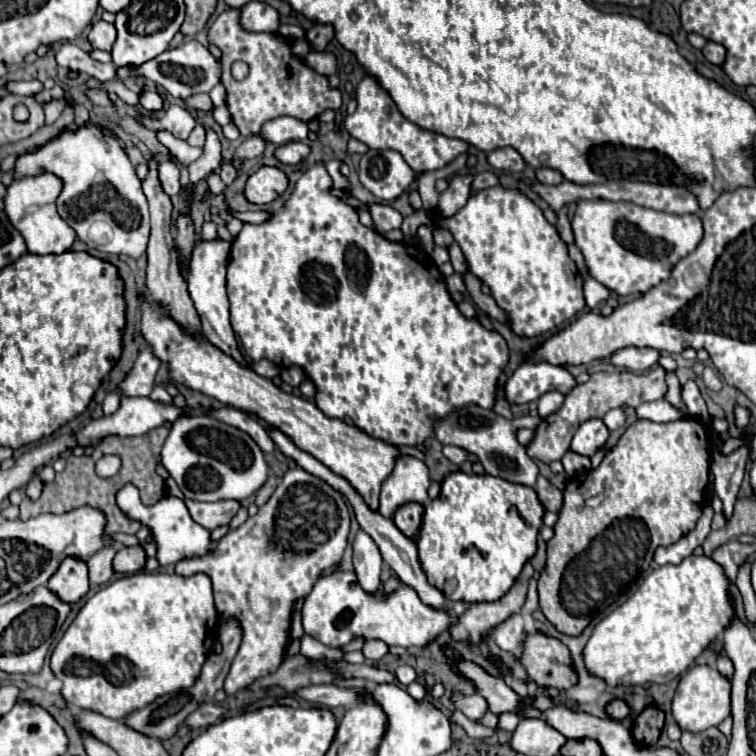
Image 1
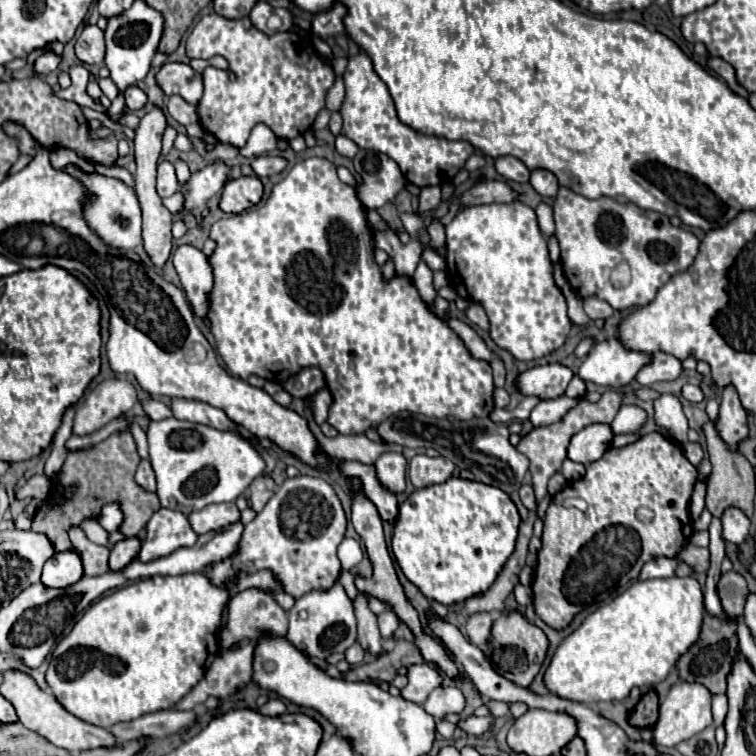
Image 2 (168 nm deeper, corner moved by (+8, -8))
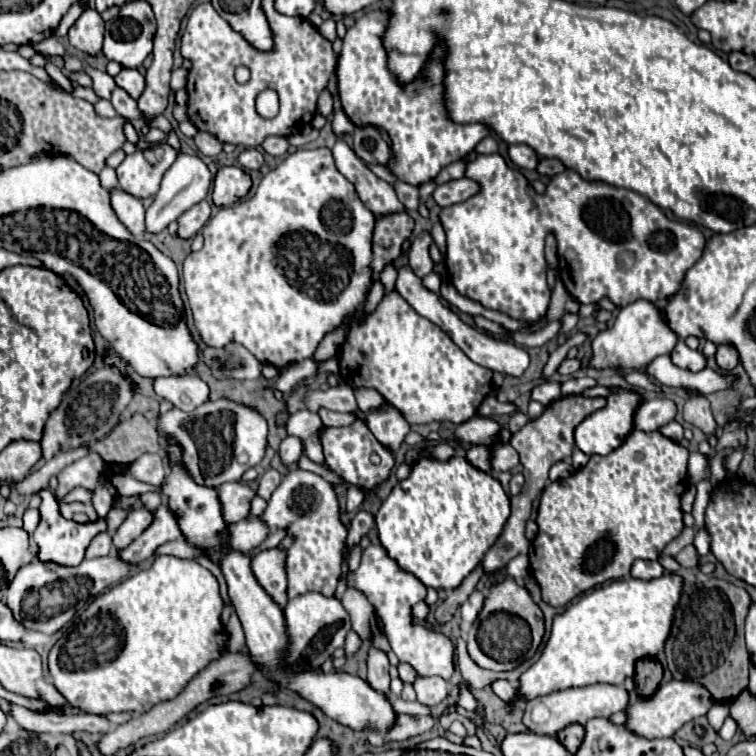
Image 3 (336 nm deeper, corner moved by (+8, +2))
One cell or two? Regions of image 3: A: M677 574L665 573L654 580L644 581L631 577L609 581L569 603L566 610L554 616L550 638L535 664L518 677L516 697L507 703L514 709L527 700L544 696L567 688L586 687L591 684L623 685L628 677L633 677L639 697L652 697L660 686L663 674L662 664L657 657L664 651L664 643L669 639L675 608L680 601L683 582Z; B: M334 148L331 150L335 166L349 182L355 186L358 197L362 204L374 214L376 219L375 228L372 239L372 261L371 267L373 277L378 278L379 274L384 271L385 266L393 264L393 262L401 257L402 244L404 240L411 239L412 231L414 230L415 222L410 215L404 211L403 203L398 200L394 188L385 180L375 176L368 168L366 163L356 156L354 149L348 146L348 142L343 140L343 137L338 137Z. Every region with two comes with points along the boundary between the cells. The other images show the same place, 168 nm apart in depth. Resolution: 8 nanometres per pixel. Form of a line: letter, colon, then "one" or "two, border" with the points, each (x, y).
A: two, border (656, 658), (642, 657), (634, 666), (633, 676)
B: two, border (403, 211), (389, 213), (376, 220)

